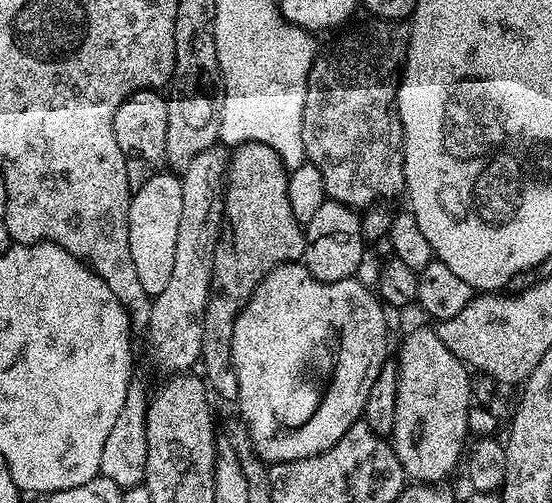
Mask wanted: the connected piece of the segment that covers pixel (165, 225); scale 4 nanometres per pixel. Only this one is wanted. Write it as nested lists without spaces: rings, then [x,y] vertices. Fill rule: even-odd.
[[[172,172],[157,174],[147,184],[133,191],[129,204],[129,247],[140,284],[147,295],[153,298],[164,292],[172,274],[173,257],[176,250],[176,233],[180,226],[183,208],[183,186],[181,179]]]

